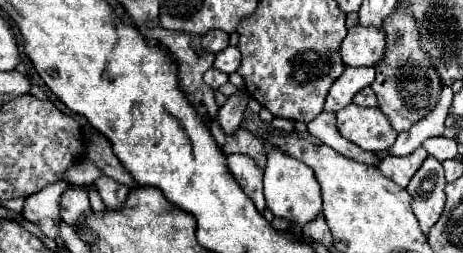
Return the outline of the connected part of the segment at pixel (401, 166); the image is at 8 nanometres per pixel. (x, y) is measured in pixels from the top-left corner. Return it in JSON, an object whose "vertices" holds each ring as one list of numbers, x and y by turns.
{"vertices":[[416,148,412,154,408,156,386,156,380,164,378,170,382,170,384,176,388,176,392,182,396,182,398,186,406,186,410,182,410,178,416,174,416,170,422,166,422,162,426,160,428,152,424,148]]}

